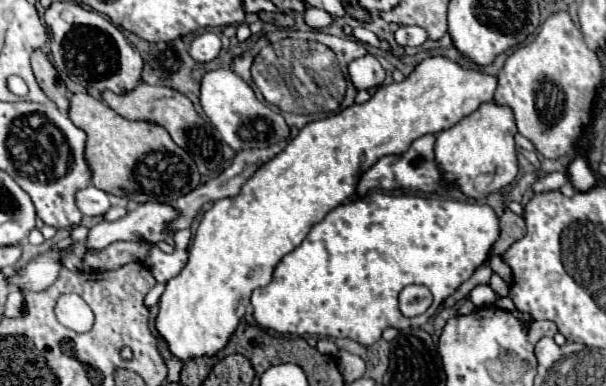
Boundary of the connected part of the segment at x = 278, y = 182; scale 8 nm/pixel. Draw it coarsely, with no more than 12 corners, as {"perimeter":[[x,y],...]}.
{"perimeter":[[444,55],[312,121],[202,217],[156,329],[222,351],[380,157],[492,101]]}

